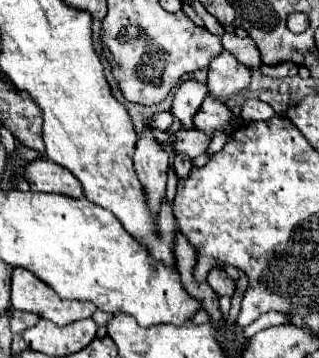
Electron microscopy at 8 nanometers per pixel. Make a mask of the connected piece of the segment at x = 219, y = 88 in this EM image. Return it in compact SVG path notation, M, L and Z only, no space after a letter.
M220 53L208 67L208 91L214 97L232 97L250 83L250 69L232 53Z

